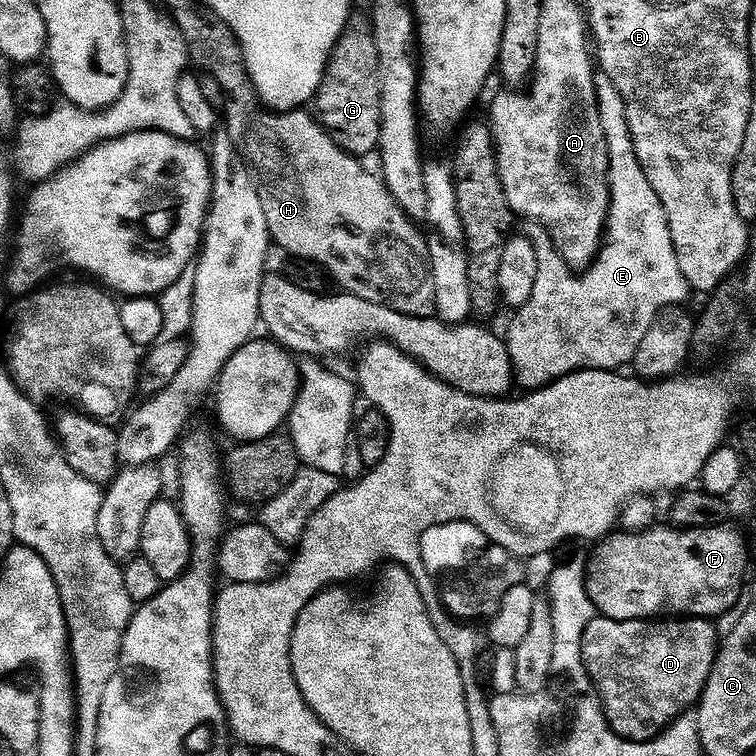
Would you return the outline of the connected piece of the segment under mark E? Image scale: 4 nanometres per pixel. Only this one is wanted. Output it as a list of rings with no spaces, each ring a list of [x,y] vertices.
[[[601,83],[596,90],[596,106],[602,124],[602,134],[606,138],[606,150],[608,151],[609,200],[605,215],[605,229],[602,243],[596,249],[587,267],[579,274],[574,275],[573,269],[556,252],[556,247],[552,245],[552,240],[548,237],[548,232],[544,228],[537,227],[535,229],[536,233],[531,233],[530,239],[534,246],[534,254],[538,258],[538,267],[534,274],[534,286],[530,290],[530,296],[526,298],[526,302],[511,313],[512,321],[508,324],[508,336],[506,335],[508,357],[512,360],[512,370],[515,379],[519,383],[521,380],[524,386],[546,384],[550,380],[555,380],[557,376],[565,376],[566,373],[575,372],[578,368],[610,368],[616,370],[621,367],[619,364],[627,365],[631,361],[638,342],[642,342],[642,334],[646,334],[646,330],[652,325],[652,321],[660,315],[662,310],[667,309],[669,306],[679,305],[676,303],[682,301],[687,294],[690,294],[688,283],[685,280],[685,276],[681,274],[681,267],[678,266],[678,258],[674,254],[674,242],[670,238],[670,226],[666,222],[666,210],[662,210],[662,202],[658,202],[658,194],[654,194],[650,182],[646,182],[644,168],[640,165],[638,158],[634,154],[634,146],[632,145],[628,123],[626,122],[626,110],[624,109],[624,103],[618,94],[618,90],[614,90],[614,86],[610,83]]]

